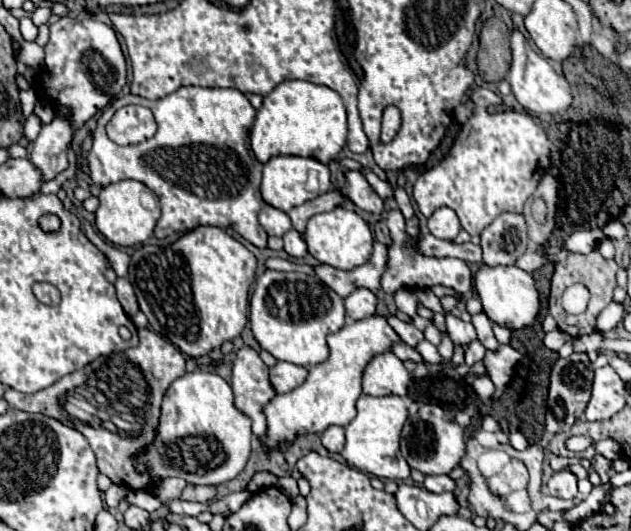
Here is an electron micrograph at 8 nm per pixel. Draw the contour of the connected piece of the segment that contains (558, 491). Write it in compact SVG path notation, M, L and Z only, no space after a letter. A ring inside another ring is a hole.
M557 471L547 481L547 491L553 497L573 499L577 495L577 475L571 471Z

